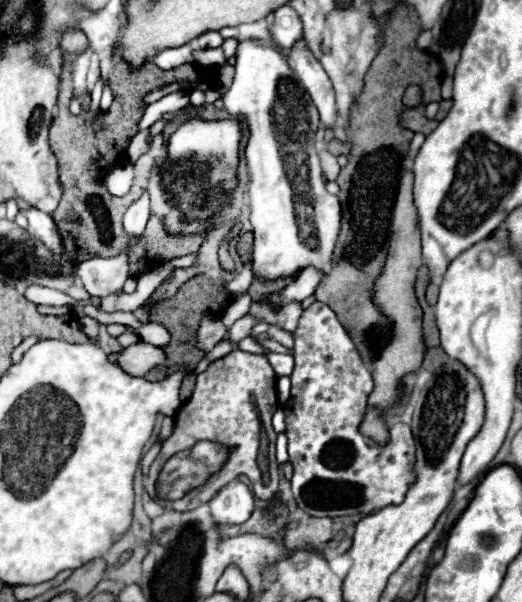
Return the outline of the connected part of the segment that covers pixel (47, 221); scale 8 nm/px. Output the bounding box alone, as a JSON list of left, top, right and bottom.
[22,208,56,238]

